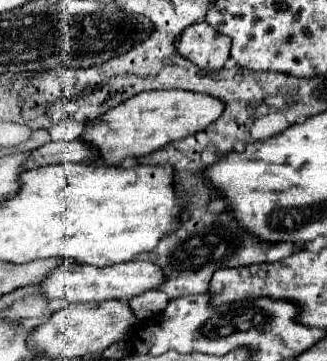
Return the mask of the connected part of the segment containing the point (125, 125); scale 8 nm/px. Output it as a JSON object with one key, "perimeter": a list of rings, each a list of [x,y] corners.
{"perimeter":[[[150,90],[140,92],[116,108],[108,110],[94,122],[84,128],[82,140],[98,148],[102,164],[118,164],[128,156],[146,156],[174,140],[182,140],[196,132],[206,130],[214,124],[226,110],[226,104],[220,98],[200,92],[186,90]]]}

